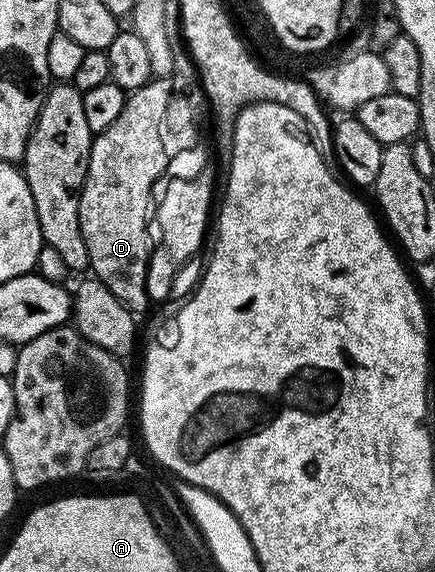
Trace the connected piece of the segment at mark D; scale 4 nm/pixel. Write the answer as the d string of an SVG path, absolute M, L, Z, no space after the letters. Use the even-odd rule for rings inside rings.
M153 78L125 99L122 114L92 141L88 173L80 195L80 225L86 238L88 268L133 314L150 307L147 272L150 259L148 221L153 207L152 188L164 175L169 157L162 148L157 123L174 93L173 81Z

